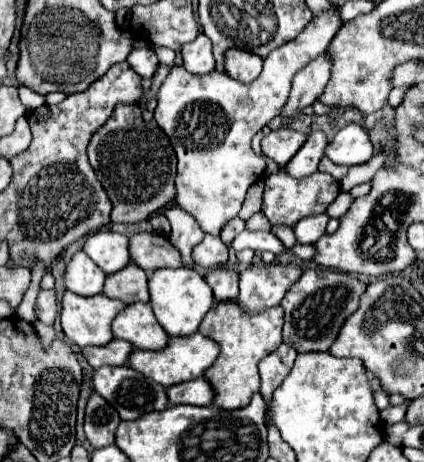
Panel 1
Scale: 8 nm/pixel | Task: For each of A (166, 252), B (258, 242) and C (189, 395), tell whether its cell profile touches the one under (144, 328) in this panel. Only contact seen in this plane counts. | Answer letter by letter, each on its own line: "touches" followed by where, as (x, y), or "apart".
A: apart
B: apart
C: apart

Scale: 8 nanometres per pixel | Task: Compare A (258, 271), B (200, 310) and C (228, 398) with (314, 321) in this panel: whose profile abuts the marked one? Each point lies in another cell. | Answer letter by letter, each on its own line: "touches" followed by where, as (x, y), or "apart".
A: touches (290, 286)
B: apart
C: touches (283, 321)

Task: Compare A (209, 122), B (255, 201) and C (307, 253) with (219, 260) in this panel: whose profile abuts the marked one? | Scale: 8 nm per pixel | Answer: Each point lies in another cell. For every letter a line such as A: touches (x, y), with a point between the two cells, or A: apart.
A: touches (212, 234)
B: apart
C: apart

